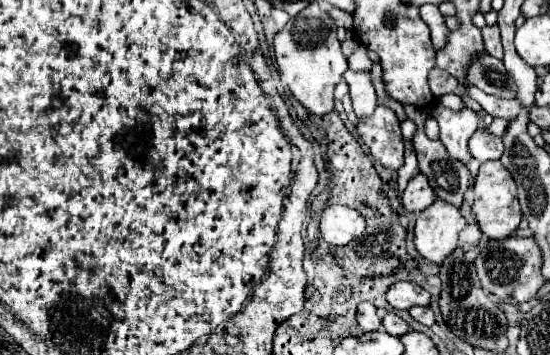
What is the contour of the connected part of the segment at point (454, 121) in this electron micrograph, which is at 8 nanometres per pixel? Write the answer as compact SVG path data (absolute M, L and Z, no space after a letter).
M436 101L431 108L431 115L441 127L441 141L447 147L449 157L461 161L463 165L469 165L473 157L467 149L467 141L479 129L477 113L471 109L447 111L447 108Z

